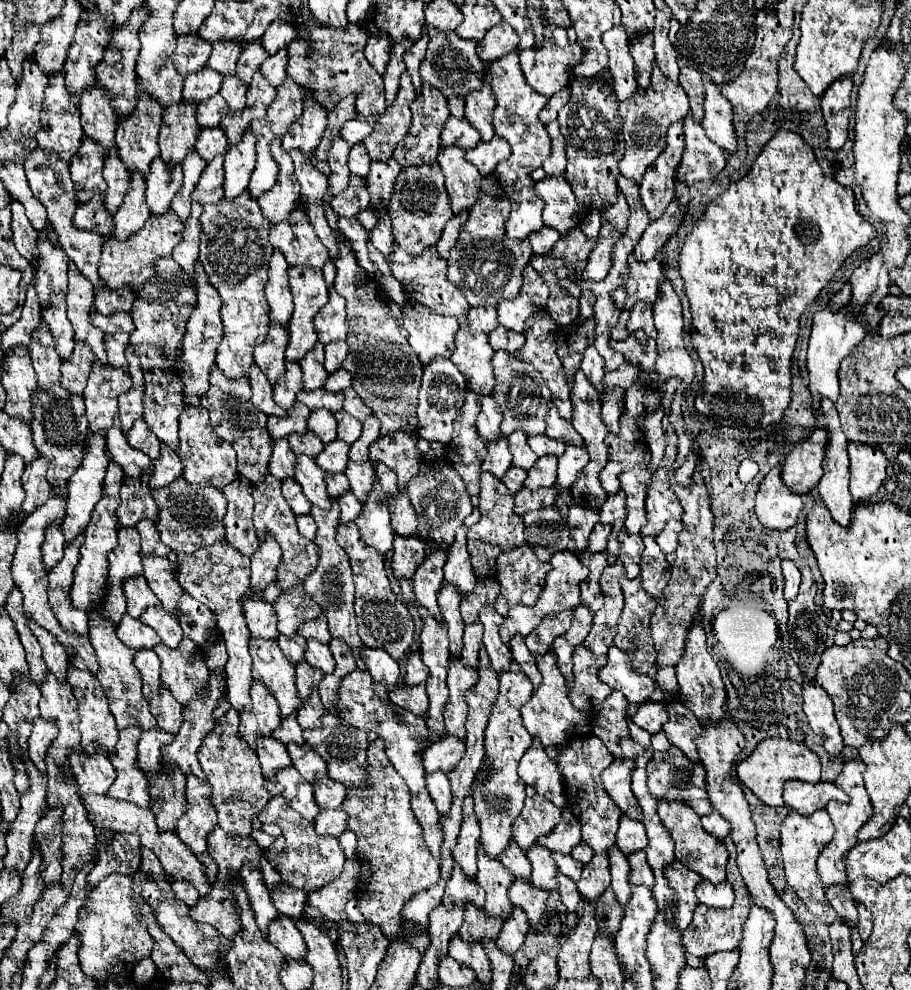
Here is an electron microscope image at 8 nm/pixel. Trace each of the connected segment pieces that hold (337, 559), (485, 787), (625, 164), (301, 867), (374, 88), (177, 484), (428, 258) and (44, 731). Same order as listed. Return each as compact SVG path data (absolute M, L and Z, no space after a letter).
M331 498L331 508L323 510L317 506L311 506L309 512L317 524L317 534L315 534L315 544L319 546L319 564L315 568L313 574L307 576L305 580L305 590L309 594L315 596L317 602L321 602L321 606L325 608L325 616L329 620L329 632L335 638L341 638L349 644L355 660L357 660L357 668L365 668L365 662L361 660L359 652L363 648L361 638L357 636L357 620L355 620L355 612L353 612L353 594L355 594L355 586L353 586L353 574L351 574L351 566L349 566L349 558L347 552L337 544L335 540L335 530L339 524L339 504L335 498Z
M513 660L509 670L503 670L499 674L499 684L501 684L499 694L491 706L491 714L489 714L487 730L485 730L485 756L491 762L491 772L485 784L479 784L477 790L473 792L475 814L481 826L481 844L485 852L493 858L499 858L499 854L509 846L511 824L521 812L521 804L525 800L525 782L517 774L517 764L533 740L531 734L525 730L521 722L521 712L519 712L519 708L533 694L531 680L521 670L521 666L517 666L517 662Z
M657 66L653 68L651 86L649 90L635 92L629 100L619 102L619 116L623 122L623 136L625 136L625 154L619 162L619 170L625 178L641 182L645 170L661 156L667 146L667 128L679 120L683 120L689 112L689 100L681 84L671 82Z
M281 796L271 798L267 806L257 814L263 824L277 824L283 830L285 848L279 854L279 874L285 882L289 882L293 888L301 888L305 892L313 892L335 880L345 864L345 854L339 848L337 838L331 836L319 836L313 832L313 824L305 820L303 816L297 816Z
M349 24L347 28L307 28L309 30L309 36L311 36L311 42L313 46L307 46L307 44L301 44L301 40L293 40L293 44L289 44L289 66L287 66L287 74L297 80L297 84L305 90L305 94L313 92L317 96L317 100L325 106L325 110L333 108L333 104L337 104L337 100L345 98L345 94L349 92L357 92L357 112L363 114L363 116L369 116L369 112L373 114L381 114L385 110L385 94L383 94L383 78L381 74L375 72L375 68L365 60L363 56L363 50L365 50L365 44L367 44L367 32L357 26L357 24Z
M185 478L173 480L169 486L163 488L151 488L151 496L155 498L159 506L159 516L157 516L157 530L161 534L161 540L179 554L193 554L205 546L215 544L217 540L225 538L225 526L223 526L223 516L225 516L225 494L221 488L213 486L199 486L199 484L189 484Z
M393 244L393 250L389 256L385 256L385 260L391 268L391 274L403 284L407 300L413 298L415 302L421 302L421 304L429 306L433 312L443 314L443 316L455 316L455 318L467 316L469 304L467 304L465 296L461 294L461 290L447 280L447 262L439 256L435 246L427 248L419 256L413 256L413 254L407 254L405 250L401 250L397 244Z
M35 718L33 732L29 736L29 758L33 760L33 764L37 764L37 768L41 768L41 772L45 772L45 754L55 738L57 738L55 720Z

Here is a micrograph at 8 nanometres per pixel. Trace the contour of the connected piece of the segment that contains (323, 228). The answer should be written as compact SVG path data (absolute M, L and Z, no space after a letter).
M289 152L289 154L295 164L295 176L301 184L301 198L305 202L307 216L315 226L321 242L329 248L329 254L333 254L337 252L337 234L333 234L323 214L323 196L327 192L327 178L319 170L315 170L311 160L305 160L301 152Z

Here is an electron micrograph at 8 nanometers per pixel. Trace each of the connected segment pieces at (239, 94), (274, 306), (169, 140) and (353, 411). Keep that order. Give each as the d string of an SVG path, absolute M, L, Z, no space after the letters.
M229 74L223 78L221 96L227 100L231 110L241 110L247 106L245 104L245 92L247 92L247 84L241 78L237 78L235 74Z
M275 250L269 260L269 282L265 286L267 302L271 306L269 318L279 324L287 324L289 316L293 312L293 300L289 292L289 280L287 280L287 260L281 254L281 250Z
M177 102L165 108L163 124L159 130L159 146L161 156L173 166L175 162L183 162L185 154L193 150L197 142L197 120L195 120L195 102Z
M347 388L343 390L343 396L345 396L345 402L343 402L343 410L347 410L351 416L355 416L357 420L365 420L367 416L371 416L373 412L363 404L363 400L359 398L359 394L353 390L353 388Z

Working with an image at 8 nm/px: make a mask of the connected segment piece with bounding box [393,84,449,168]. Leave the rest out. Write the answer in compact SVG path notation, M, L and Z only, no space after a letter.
M423 84L423 86L421 86L421 92L417 94L415 102L411 104L411 114L413 114L413 120L411 120L409 132L407 132L407 136L401 140L401 144L397 144L397 148L395 148L395 152L393 152L393 158L395 158L403 168L421 166L421 164L433 164L433 162L437 162L439 136L441 136L443 124L445 124L445 120L449 118L447 98L445 98L437 88L433 88L431 84Z

